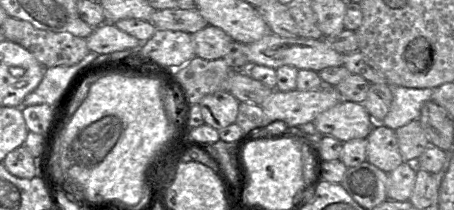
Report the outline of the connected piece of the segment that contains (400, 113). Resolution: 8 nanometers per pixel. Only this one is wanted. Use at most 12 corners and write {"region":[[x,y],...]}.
{"region":[[392,86],[381,123],[393,130],[418,120],[434,89]]}

